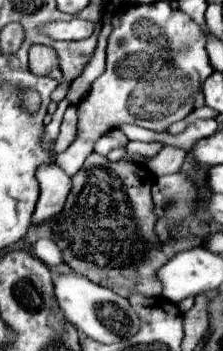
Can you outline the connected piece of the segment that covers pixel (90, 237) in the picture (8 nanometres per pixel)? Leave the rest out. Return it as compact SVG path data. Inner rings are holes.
M92 153L84 167L72 177L72 197L66 199L66 205L60 213L60 217L54 217L50 223L44 225L30 225L24 241L28 245L34 245L38 239L48 237L52 239L60 251L64 263L74 271L84 277L88 277L92 283L104 285L118 293L120 297L130 297L132 293L142 293L144 297L158 297L162 293L162 283L156 281L156 269L160 269L174 253L186 251L192 247L200 247L202 239L200 237L188 237L188 239L178 239L178 241L168 241L160 243L156 233L154 233L154 203L150 189L152 185L146 185L146 167L136 165L130 161L108 161L104 155Z

